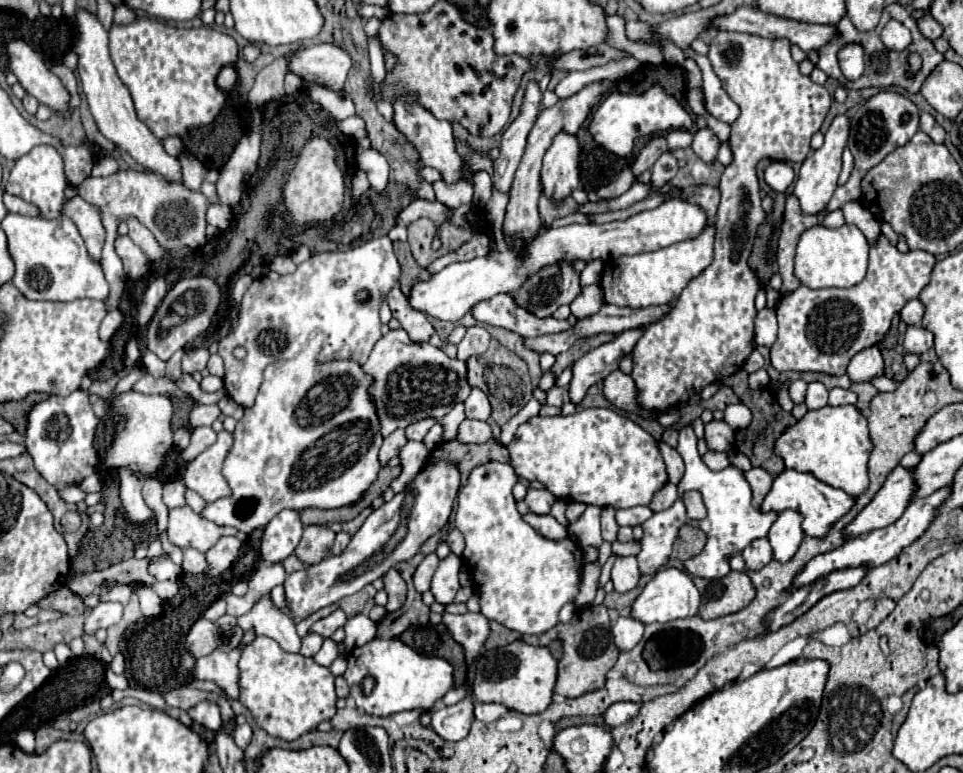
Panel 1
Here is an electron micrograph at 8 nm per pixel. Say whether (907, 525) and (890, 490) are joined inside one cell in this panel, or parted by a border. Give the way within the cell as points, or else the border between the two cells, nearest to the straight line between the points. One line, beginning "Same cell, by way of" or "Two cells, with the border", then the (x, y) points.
Two cells, with the border (846, 540), (895, 523), (895, 521), (899, 520), (899, 517), (902, 517), (902, 514), (912, 500)

